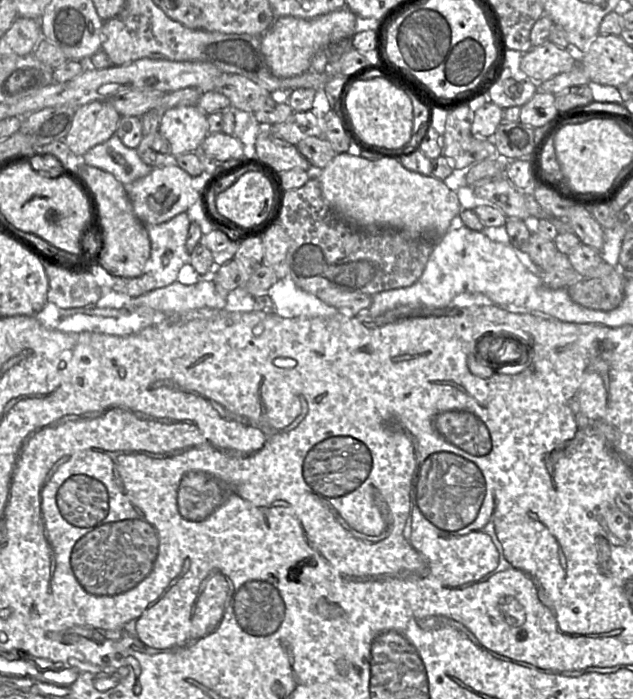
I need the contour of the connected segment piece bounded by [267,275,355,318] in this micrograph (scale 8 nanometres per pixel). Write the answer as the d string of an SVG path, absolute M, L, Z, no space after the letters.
M289 275L278 279L267 290L267 295L273 301L275 313L284 318L334 316L338 313L355 316L350 308L335 308L302 290Z

